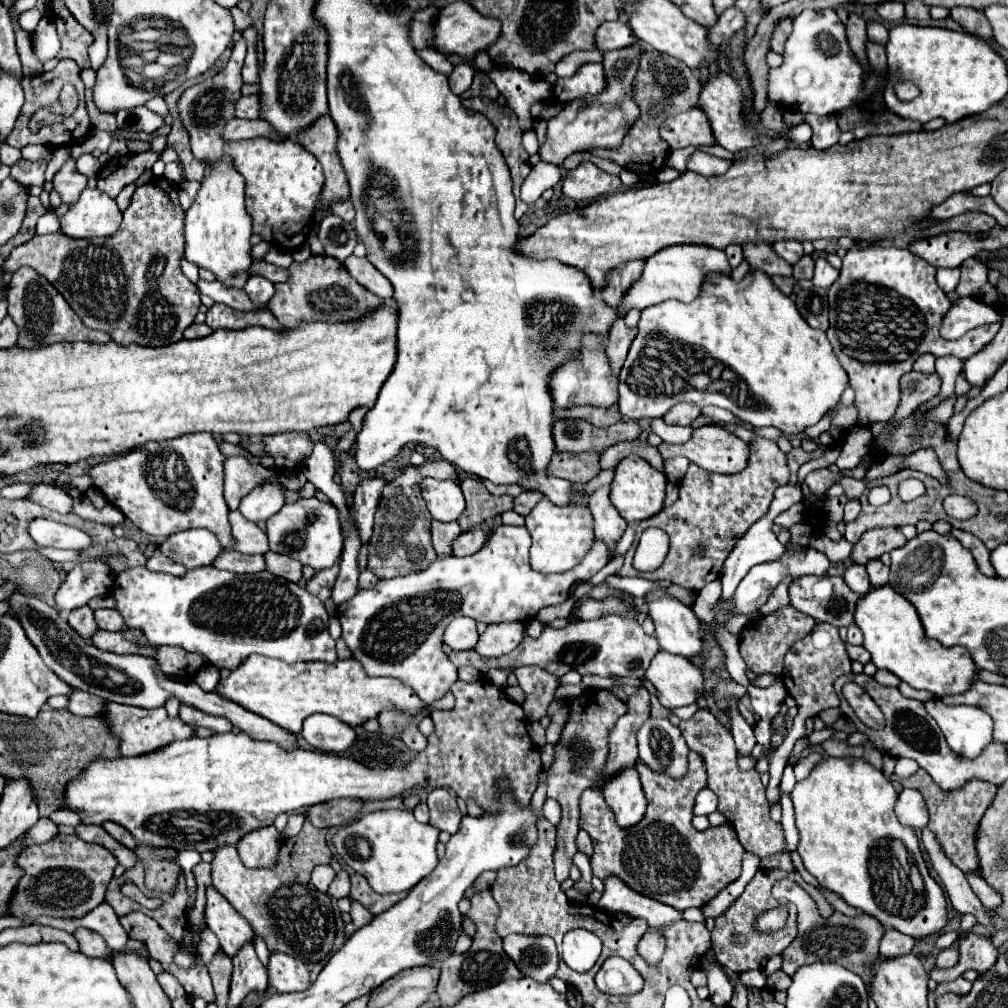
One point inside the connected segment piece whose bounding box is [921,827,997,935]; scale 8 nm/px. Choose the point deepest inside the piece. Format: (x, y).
(964, 900)

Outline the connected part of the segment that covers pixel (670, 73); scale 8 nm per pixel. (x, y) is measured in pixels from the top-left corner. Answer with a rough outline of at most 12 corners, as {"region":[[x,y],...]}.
{"region":[[643,51],[639,119],[617,149],[591,153],[639,177],[665,167],[659,135],[695,107],[701,81],[683,61]]}

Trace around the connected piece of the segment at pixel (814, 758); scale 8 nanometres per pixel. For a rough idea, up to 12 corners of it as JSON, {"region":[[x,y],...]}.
{"region":[[811,753],[795,765],[797,781],[805,779],[823,759],[821,753]]}

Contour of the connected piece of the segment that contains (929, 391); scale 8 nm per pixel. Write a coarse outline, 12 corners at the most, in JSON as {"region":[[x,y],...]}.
{"region":[[905,373],[901,403],[889,423],[899,425],[915,407],[937,397],[941,379]]}

